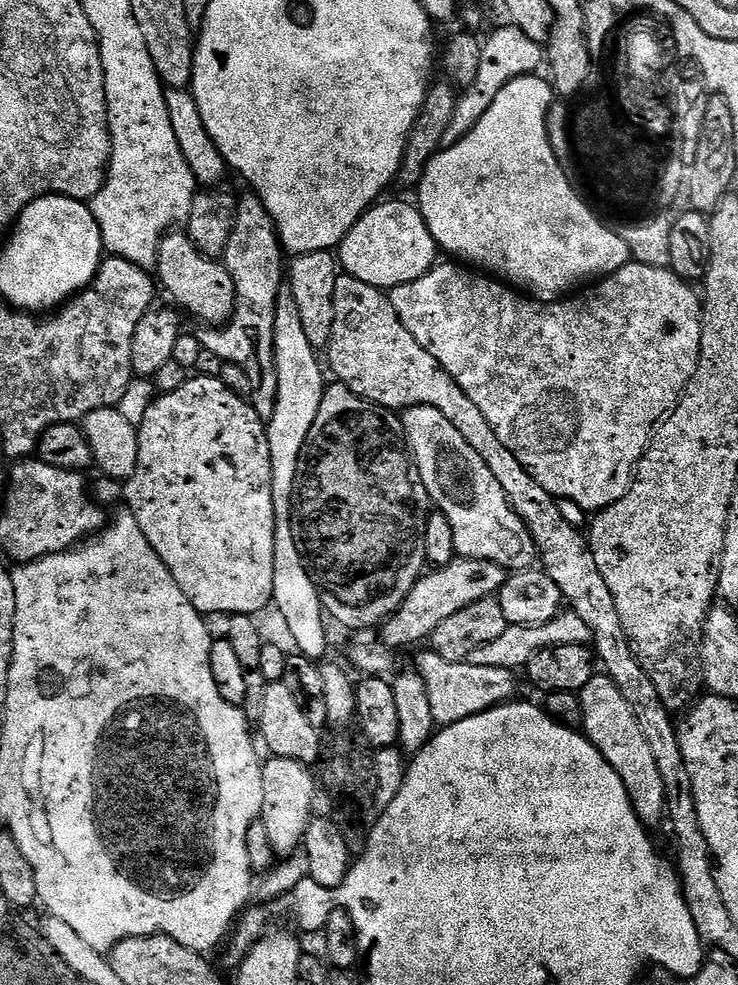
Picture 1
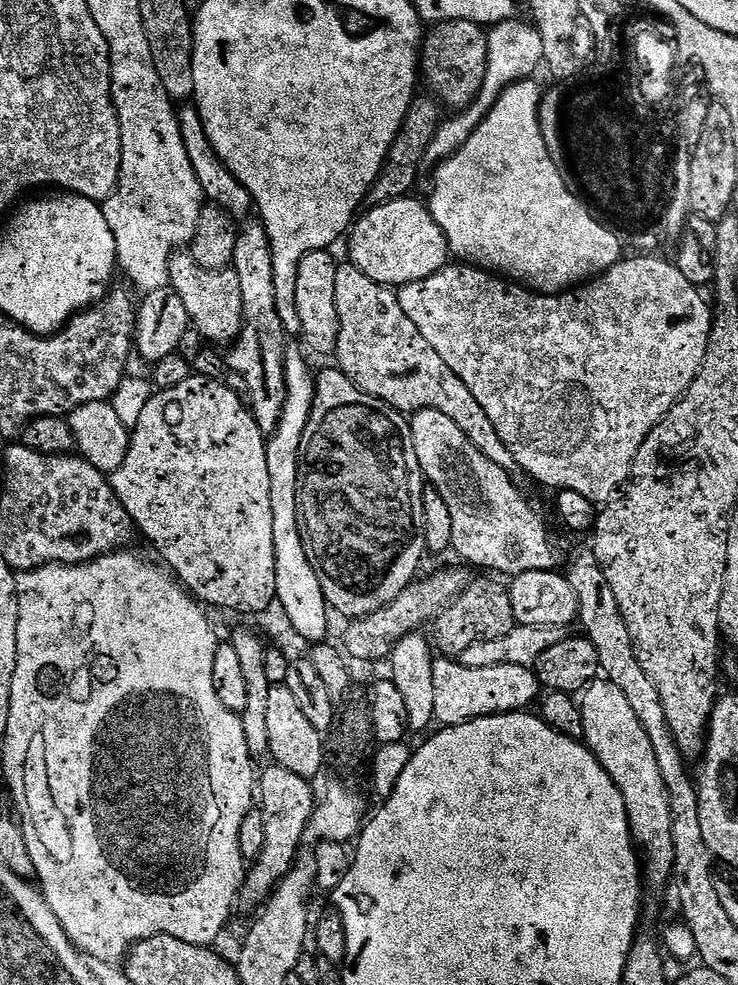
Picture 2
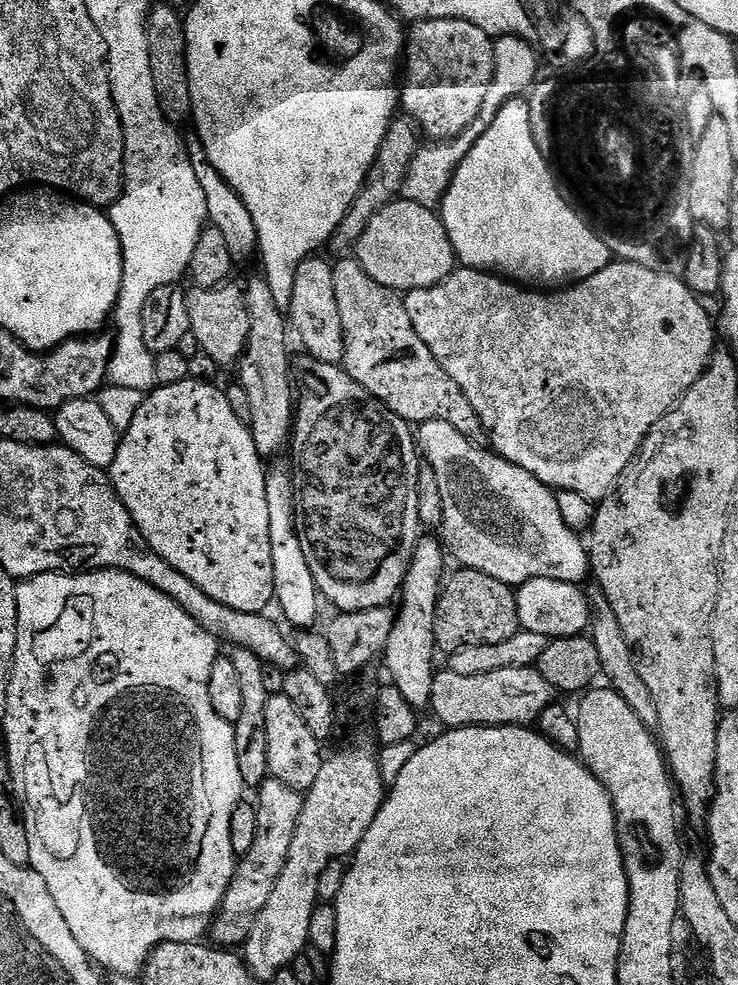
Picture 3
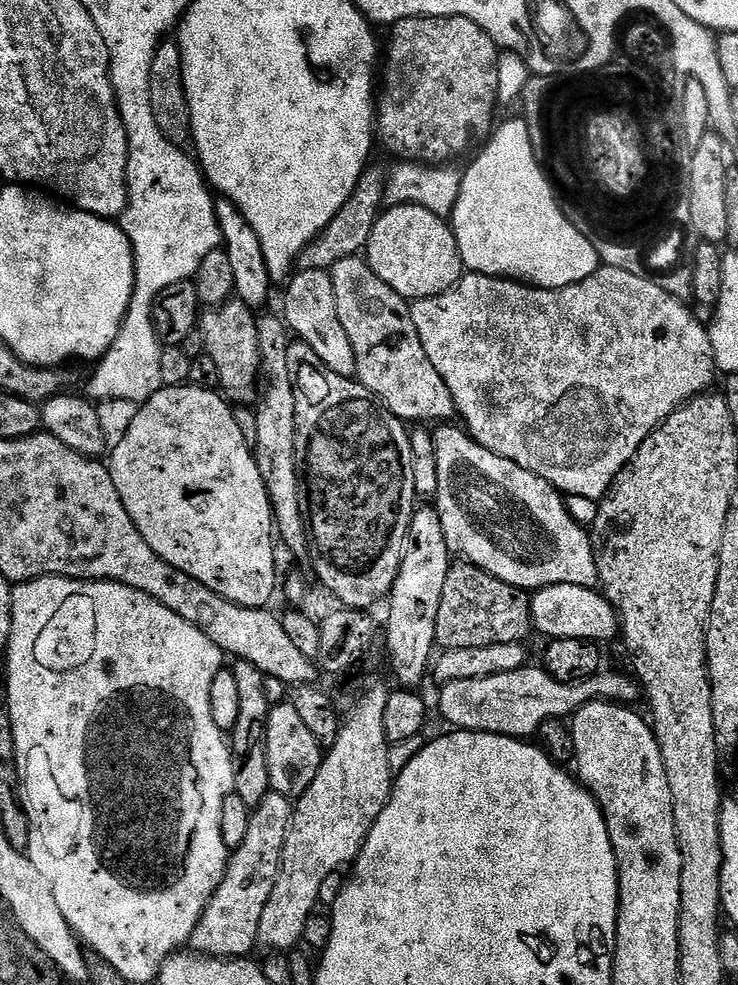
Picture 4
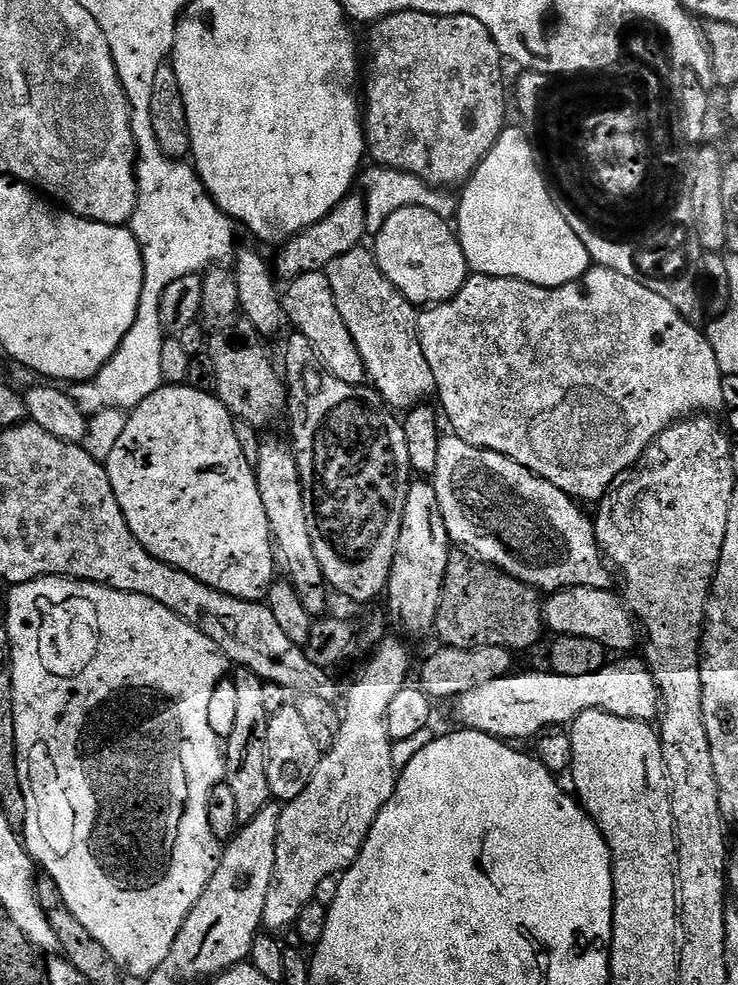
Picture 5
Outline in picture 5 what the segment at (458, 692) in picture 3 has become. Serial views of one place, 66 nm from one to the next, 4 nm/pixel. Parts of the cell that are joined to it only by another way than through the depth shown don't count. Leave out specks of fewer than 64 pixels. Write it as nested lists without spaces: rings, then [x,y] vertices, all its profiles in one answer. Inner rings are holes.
[[[609,662],[594,674],[582,674],[578,678],[562,678],[551,670],[544,672],[520,672],[475,690],[466,690],[456,697],[456,716],[465,729],[484,732],[487,736],[497,736],[505,742],[531,741],[547,728],[571,725],[586,710],[602,710],[618,718],[652,722],[662,711],[660,691],[656,679],[643,663],[615,664]]]

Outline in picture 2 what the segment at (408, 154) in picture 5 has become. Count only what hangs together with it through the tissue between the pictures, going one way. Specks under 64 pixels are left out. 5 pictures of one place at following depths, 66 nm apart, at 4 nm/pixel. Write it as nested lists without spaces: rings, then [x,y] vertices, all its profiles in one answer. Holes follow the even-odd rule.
[[[465,20],[440,22],[427,33],[420,50],[422,80],[433,88],[445,109],[463,110],[482,90],[482,80],[486,78],[486,54],[488,53],[488,34],[481,25]]]

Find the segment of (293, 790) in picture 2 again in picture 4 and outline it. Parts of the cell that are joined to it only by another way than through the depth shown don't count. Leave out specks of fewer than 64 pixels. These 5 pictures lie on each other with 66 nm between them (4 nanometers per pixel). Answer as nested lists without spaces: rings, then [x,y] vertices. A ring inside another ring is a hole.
[[[269,790],[266,798],[252,812],[250,830],[242,842],[228,857],[228,866],[218,890],[210,898],[190,941],[191,951],[217,958],[244,958],[252,947],[257,947],[260,935],[258,922],[262,922],[262,910],[270,902],[270,894],[276,885],[282,862],[282,850],[286,846],[286,834],[292,821],[294,804],[289,797]]]

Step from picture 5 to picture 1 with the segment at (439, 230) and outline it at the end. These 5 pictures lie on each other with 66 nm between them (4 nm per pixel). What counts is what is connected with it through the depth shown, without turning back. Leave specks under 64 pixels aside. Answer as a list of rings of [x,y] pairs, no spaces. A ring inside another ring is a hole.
[[[404,200],[377,202],[346,234],[338,249],[338,264],[347,275],[381,290],[391,290],[414,278],[422,278],[438,263],[434,234],[426,226],[419,207]]]

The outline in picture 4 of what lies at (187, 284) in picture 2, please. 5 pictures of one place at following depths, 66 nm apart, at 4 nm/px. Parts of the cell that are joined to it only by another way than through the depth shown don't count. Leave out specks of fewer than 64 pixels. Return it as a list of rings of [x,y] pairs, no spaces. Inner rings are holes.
[[[235,298],[217,308],[209,308],[198,321],[198,331],[204,339],[204,355],[218,366],[219,391],[233,405],[255,405],[258,400],[260,375],[260,347],[258,346],[258,316],[253,309]]]

